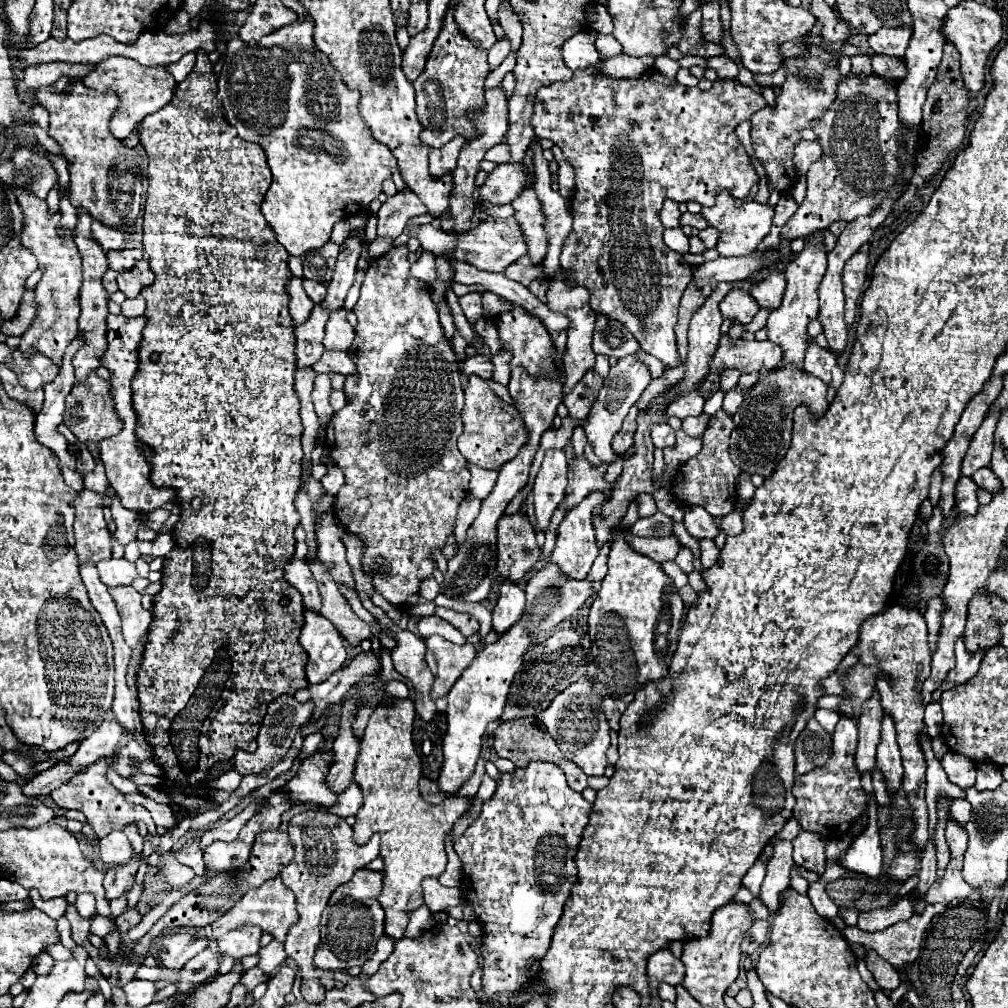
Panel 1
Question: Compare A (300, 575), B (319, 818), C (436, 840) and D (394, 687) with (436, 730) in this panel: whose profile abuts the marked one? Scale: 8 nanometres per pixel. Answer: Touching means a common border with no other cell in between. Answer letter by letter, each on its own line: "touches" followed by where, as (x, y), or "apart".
A: apart
B: apart
C: touches (416, 749)
D: apart

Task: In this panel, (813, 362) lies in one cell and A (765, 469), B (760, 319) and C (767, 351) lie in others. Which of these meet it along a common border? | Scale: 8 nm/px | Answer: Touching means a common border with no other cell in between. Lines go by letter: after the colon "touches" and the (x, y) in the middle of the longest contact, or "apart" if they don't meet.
A: touches (815, 377)
B: apart
C: apart

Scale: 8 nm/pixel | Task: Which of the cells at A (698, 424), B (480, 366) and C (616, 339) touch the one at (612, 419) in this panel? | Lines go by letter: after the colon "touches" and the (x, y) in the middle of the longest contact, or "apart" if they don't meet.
A: apart
B: apart
C: touches (628, 354)

